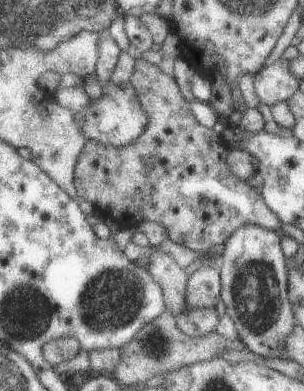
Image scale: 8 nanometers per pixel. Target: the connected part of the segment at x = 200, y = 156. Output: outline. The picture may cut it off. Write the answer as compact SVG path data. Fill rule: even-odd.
M138 59L136 60L136 64L137 67L134 67L129 83L134 87L137 99L140 101L140 106L144 109L146 116L148 117L146 128L142 135L139 135L135 141L132 141L126 146L107 147L97 140L91 140L85 145L83 153L81 153L81 156L79 157L79 163L76 164L75 169L74 184L78 191L77 201L91 201L104 217L110 217L114 222L119 223L121 227L132 227L145 220L159 223L159 225L165 227L171 241L181 243L185 245L187 249L197 251L197 253L203 253L209 248L223 245L236 229L246 226L247 224L273 230L282 237L282 234L284 233L278 230L279 219L277 214L266 206L263 194L261 193L261 187L257 188L251 186L247 180L241 180L238 176L232 176L229 163L227 163L227 155L229 155L229 152L233 149L222 140L223 137L220 135L219 129L214 129L201 124L193 114L191 114L191 111L189 110L189 101L183 98L178 83L175 81L174 77L169 76L169 73L163 73L157 64L151 64L149 61Z

